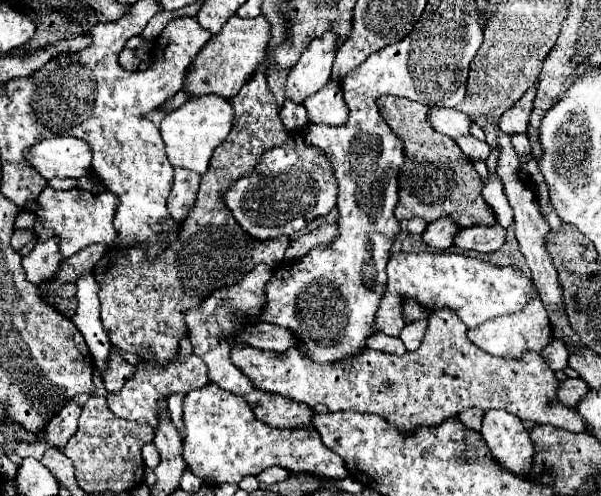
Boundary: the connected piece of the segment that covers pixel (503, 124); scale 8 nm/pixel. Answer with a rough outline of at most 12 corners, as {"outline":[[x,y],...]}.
{"outline":[[535,87],[499,117],[507,135],[525,133]]}

